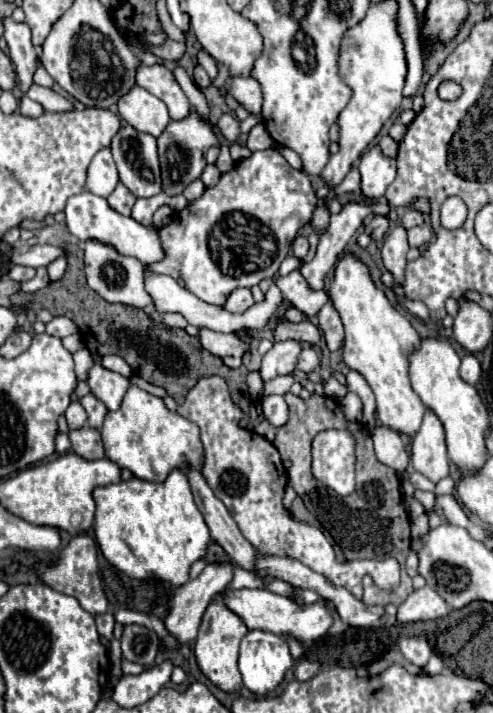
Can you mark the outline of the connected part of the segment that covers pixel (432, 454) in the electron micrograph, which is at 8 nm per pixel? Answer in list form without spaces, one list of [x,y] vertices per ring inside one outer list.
[[[426,408],[422,426],[412,438],[412,466],[432,482],[448,476],[450,462],[446,454],[444,426],[430,408]]]

